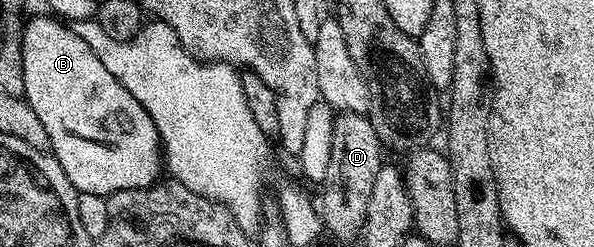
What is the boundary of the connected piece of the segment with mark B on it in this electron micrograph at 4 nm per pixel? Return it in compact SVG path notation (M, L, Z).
M54 16L35 18L23 27L23 71L27 103L37 112L45 132L49 132L50 153L61 164L65 176L79 194L110 196L118 190L136 190L160 181L165 159L159 133L142 104L93 56L89 44Z

